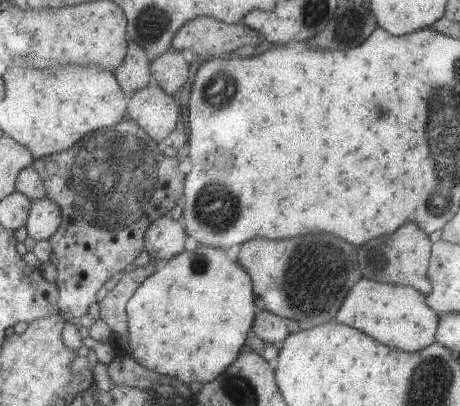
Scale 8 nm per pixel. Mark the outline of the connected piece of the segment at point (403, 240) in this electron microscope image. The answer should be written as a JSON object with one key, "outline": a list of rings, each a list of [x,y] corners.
{"outline":[[[404,224],[392,234],[365,242],[360,246],[360,260],[358,260],[363,278],[394,285],[408,285],[416,287],[416,290],[423,295],[430,294],[433,286],[429,281],[427,270],[432,245],[429,234],[424,234],[416,224]]]}

